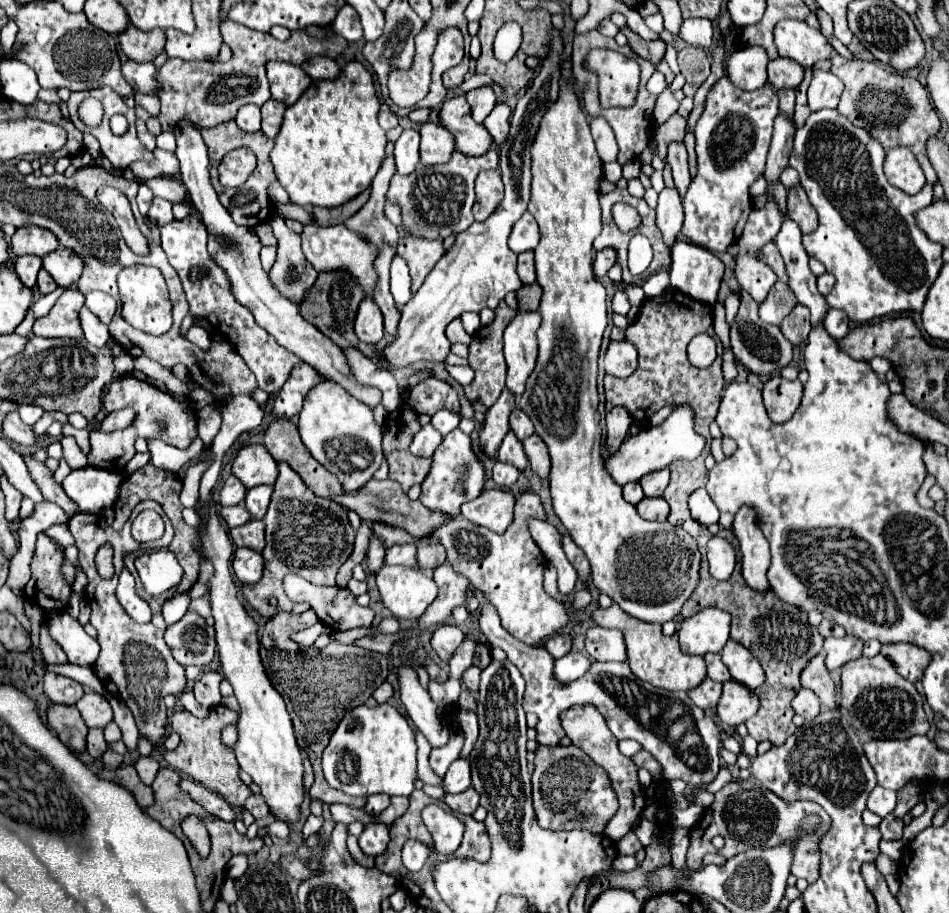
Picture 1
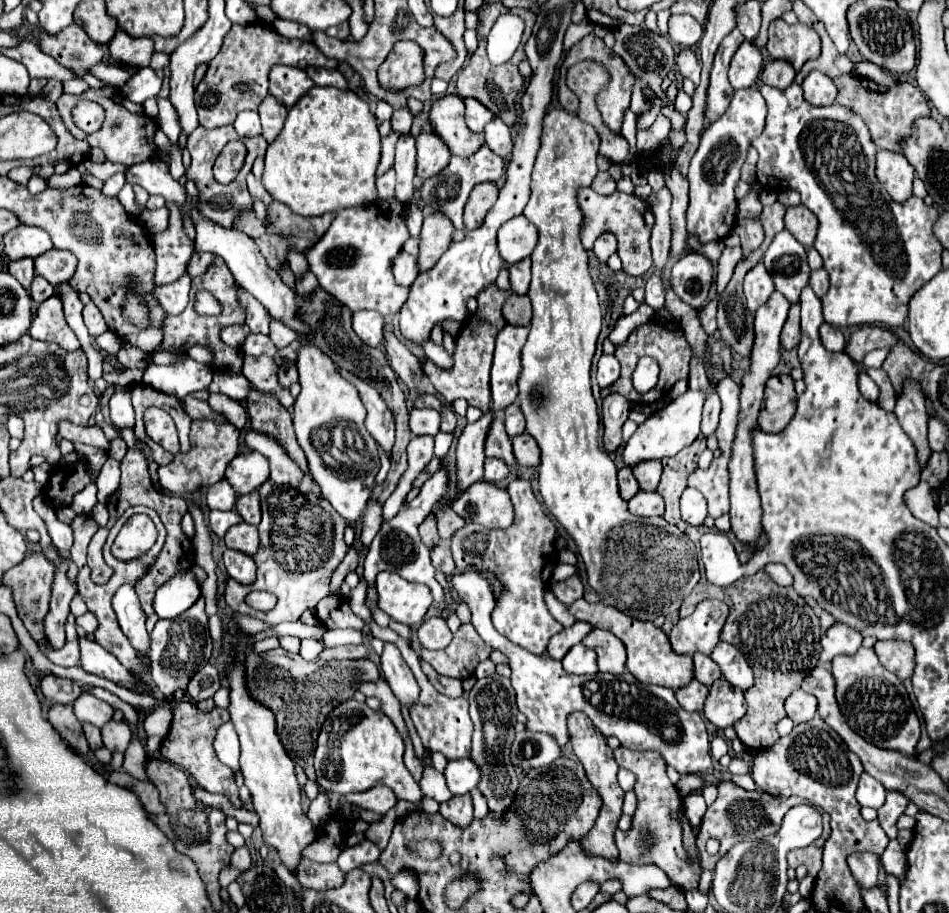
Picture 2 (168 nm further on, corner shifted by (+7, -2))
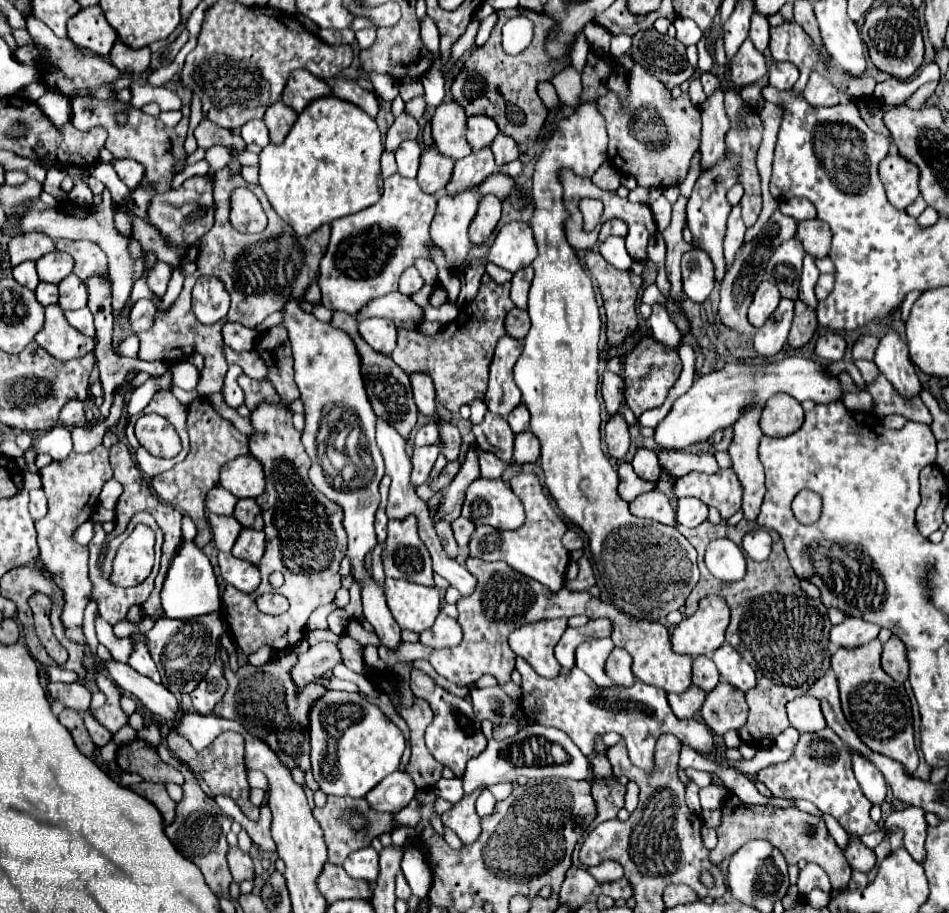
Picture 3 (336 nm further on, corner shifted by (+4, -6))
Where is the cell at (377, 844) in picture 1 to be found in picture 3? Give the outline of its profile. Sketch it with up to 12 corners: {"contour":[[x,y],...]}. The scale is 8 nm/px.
{"contour":[[371,846],[347,856],[343,868],[355,880],[375,882],[379,854]]}

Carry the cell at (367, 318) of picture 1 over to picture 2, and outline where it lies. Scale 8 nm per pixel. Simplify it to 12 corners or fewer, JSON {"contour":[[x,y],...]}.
{"contour":[[354,314],[354,332],[364,344],[378,346],[384,328],[382,314]]}

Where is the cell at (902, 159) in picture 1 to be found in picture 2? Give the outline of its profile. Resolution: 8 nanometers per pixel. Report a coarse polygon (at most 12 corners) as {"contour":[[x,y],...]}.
{"contour":[[878,150],[876,176],[904,202],[912,196],[914,166],[900,152]]}

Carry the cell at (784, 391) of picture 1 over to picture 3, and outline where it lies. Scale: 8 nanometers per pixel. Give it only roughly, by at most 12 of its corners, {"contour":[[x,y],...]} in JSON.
{"contour":[[777,394],[761,412],[765,436],[783,438],[803,424],[801,404]]}

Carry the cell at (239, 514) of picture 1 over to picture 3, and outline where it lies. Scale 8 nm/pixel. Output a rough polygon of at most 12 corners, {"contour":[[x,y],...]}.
{"contour":[[209,516],[215,546],[231,552],[241,524],[233,516]]}

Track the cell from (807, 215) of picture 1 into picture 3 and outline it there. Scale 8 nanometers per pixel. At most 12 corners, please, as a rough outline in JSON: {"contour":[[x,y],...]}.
{"contour":[[799,222],[797,238],[815,258],[829,254],[829,224]]}

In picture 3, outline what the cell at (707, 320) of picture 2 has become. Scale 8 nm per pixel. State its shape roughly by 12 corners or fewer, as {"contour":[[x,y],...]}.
{"contour":[[733,206],[723,243],[727,269],[743,245],[747,226]]}

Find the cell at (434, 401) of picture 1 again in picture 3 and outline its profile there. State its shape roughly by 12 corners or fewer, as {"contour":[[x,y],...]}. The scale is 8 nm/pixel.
{"contour":[[445,422],[441,436],[445,440],[443,456],[457,460],[461,434],[457,426]]}

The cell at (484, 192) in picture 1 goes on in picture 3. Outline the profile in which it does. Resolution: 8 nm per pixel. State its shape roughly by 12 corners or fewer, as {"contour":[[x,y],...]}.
{"contour":[[483,196],[469,226],[473,244],[489,240],[501,218],[501,200]]}

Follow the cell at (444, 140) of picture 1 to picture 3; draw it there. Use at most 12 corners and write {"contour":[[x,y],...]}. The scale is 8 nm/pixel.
{"contour":[[425,150],[417,174],[421,190],[437,194],[453,174],[451,158]]}

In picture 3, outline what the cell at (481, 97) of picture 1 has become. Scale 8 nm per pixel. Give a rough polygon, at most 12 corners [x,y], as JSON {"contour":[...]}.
{"contour":[[471,116],[467,142],[475,152],[489,146],[499,130],[493,118]]}

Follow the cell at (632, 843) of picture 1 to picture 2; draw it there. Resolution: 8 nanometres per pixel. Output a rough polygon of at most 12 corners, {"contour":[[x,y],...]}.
{"contour":[[614,750],[636,774],[632,830],[620,860],[656,864],[674,886],[698,888],[682,848],[678,790],[658,752]]}

